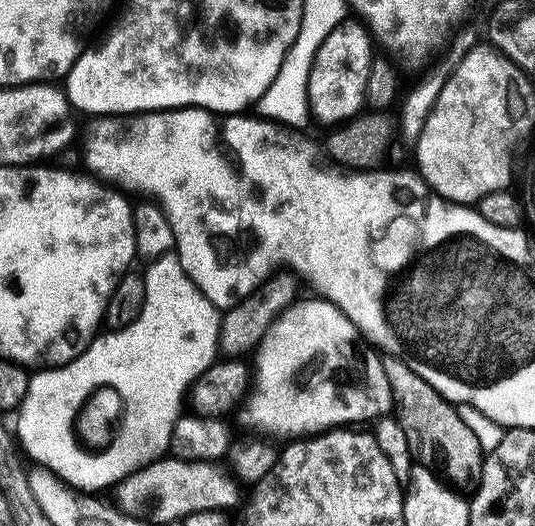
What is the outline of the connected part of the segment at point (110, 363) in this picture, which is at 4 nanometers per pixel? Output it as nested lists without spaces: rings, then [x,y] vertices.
[[[171,252],[153,259],[147,266],[150,267],[144,270],[146,295],[140,316],[136,316],[136,320],[122,330],[99,333],[88,344],[88,348],[84,352],[80,352],[80,356],[76,356],[71,362],[65,362],[62,366],[42,368],[31,373],[28,392],[24,396],[22,405],[16,411],[16,417],[18,417],[16,438],[21,449],[25,451],[30,446],[30,430],[40,430],[50,438],[50,432],[52,432],[50,428],[54,428],[52,420],[60,418],[60,414],[62,414],[62,394],[66,394],[64,402],[68,402],[70,392],[74,392],[72,398],[76,398],[80,392],[82,394],[92,392],[97,395],[100,386],[118,394],[119,400],[122,401],[120,409],[124,411],[124,422],[126,422],[124,428],[134,428],[132,430],[134,438],[128,440],[128,456],[106,456],[104,458],[104,460],[110,460],[110,458],[122,460],[124,458],[124,462],[118,466],[106,466],[102,472],[104,478],[98,478],[98,484],[105,484],[107,488],[117,486],[132,472],[144,468],[149,462],[156,461],[169,451],[172,428],[183,413],[184,397],[187,395],[188,389],[193,385],[195,379],[200,377],[208,367],[214,365],[220,354],[218,329],[222,326],[222,320],[219,307],[214,306],[212,300],[208,300],[208,296],[204,296],[204,292],[200,292],[200,288],[196,288],[196,284],[192,284],[188,272],[184,272],[184,268],[180,264],[177,253]]]

